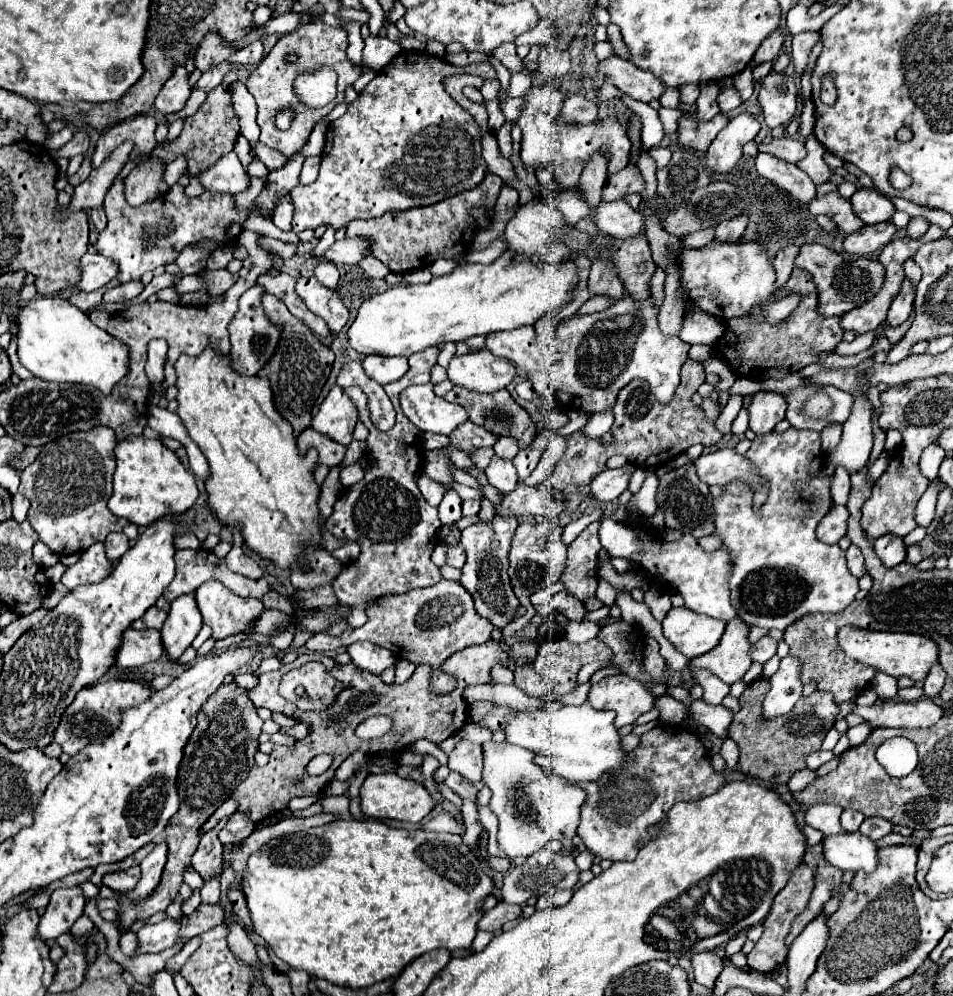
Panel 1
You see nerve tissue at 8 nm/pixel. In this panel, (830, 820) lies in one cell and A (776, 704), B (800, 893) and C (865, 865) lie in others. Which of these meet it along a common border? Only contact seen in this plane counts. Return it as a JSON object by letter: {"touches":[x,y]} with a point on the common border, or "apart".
{"A":"apart","B":"apart","C":{"touches":[834,834]}}

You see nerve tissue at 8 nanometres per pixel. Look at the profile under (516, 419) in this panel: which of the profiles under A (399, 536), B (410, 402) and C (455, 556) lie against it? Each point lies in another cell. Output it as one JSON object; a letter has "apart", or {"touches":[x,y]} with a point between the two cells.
{"A":"apart","B":{"touches":[459,404]},"C":"apart"}

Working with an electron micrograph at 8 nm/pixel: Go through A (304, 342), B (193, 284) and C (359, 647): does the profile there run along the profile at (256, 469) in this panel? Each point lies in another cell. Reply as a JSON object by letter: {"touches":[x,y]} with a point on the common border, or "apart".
{"A":{"touches":[275,403]},"B":"apart","C":"apart"}

